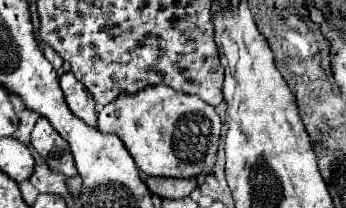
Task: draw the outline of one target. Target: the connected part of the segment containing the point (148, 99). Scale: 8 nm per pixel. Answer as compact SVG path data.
M148 86L134 96L120 94L114 102L104 106L98 112L98 128L104 134L116 134L130 156L134 158L142 176L162 176L162 178L206 178L214 174L218 160L218 146L222 138L222 120L216 114L214 106L204 100L170 90L170 86Z

